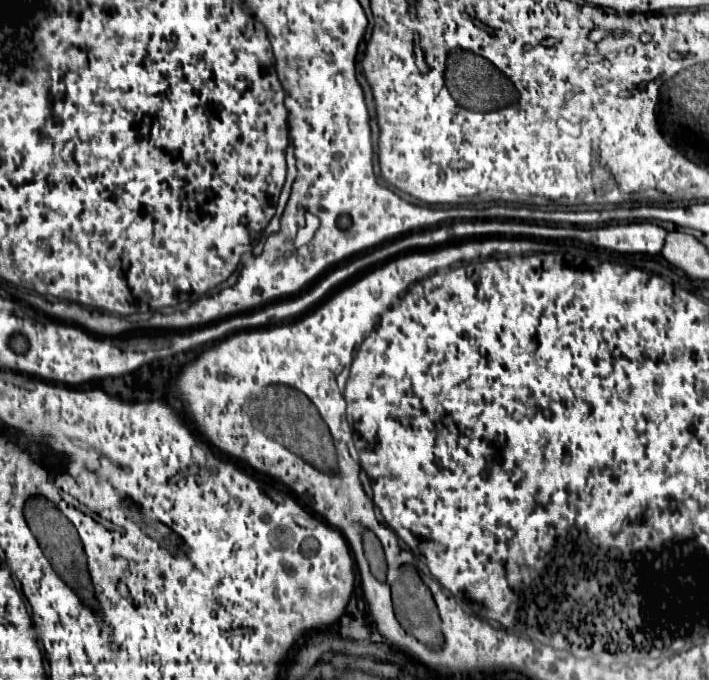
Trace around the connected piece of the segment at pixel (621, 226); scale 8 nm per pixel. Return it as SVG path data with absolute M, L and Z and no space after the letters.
M651 222L617 223L606 228L592 230L592 238L598 246L624 254L650 254L658 256L664 250L668 232Z

